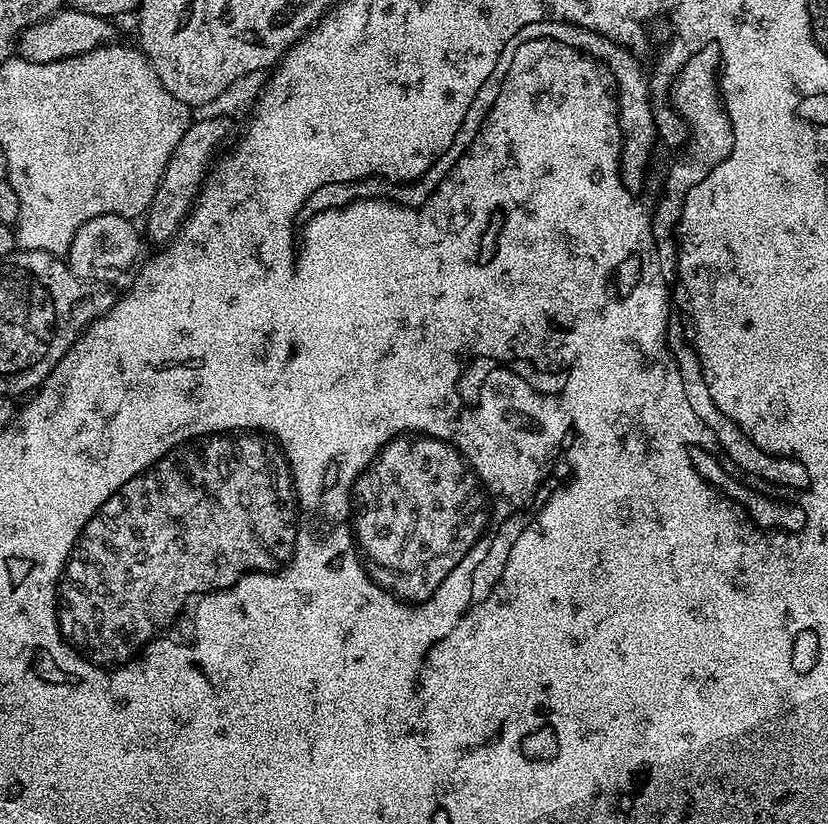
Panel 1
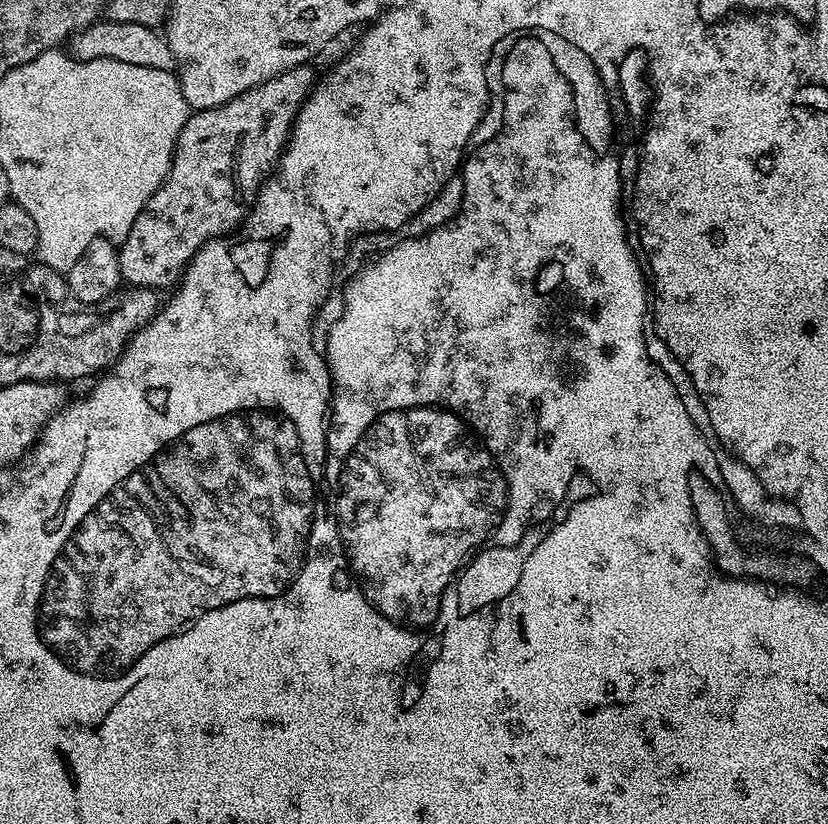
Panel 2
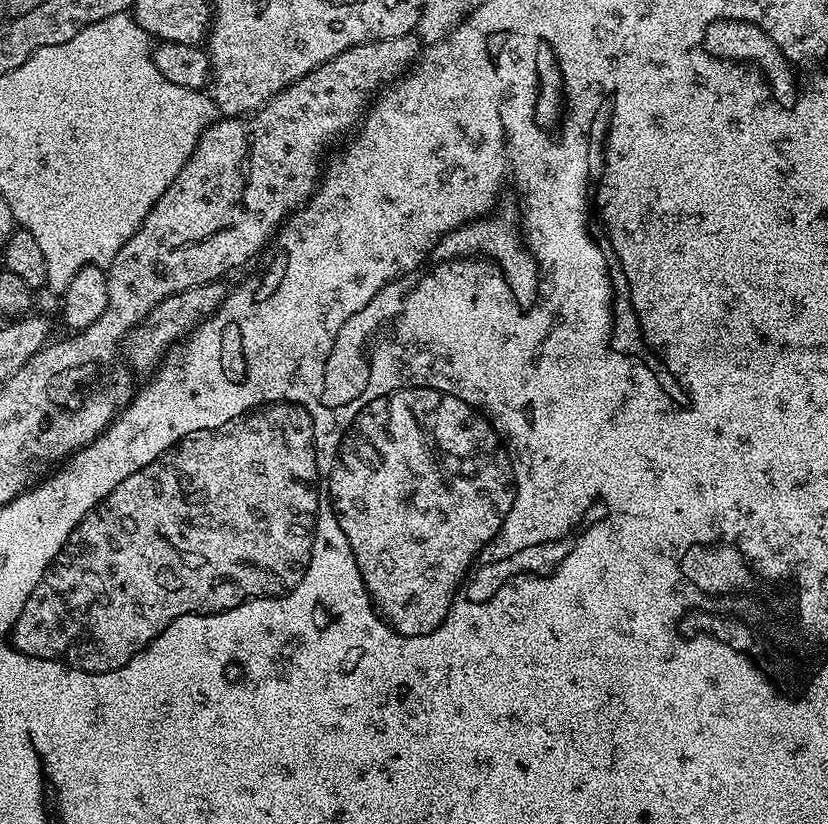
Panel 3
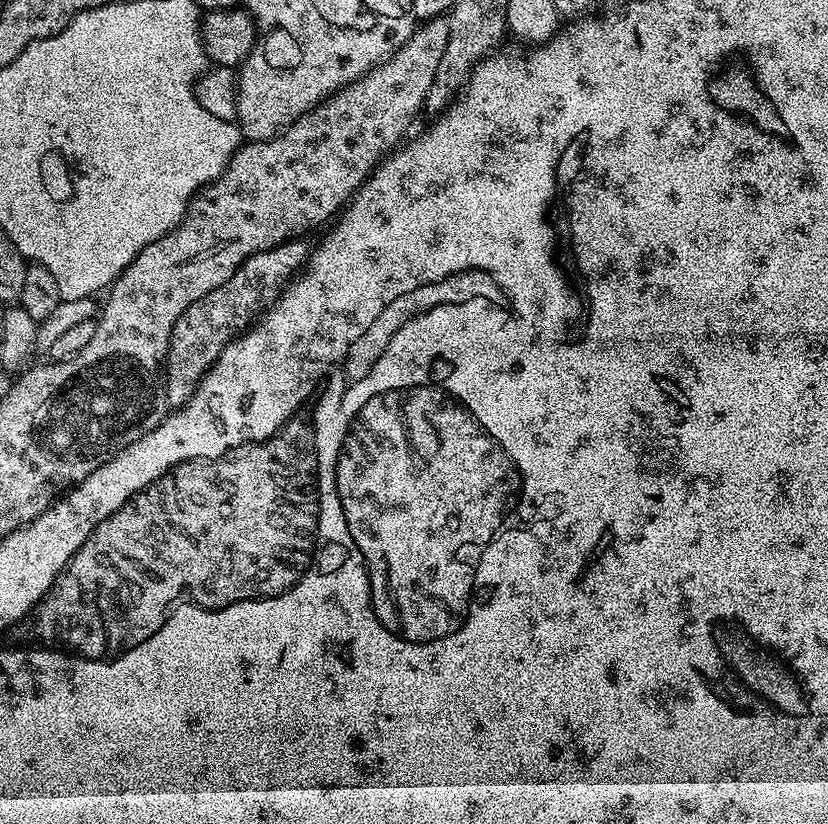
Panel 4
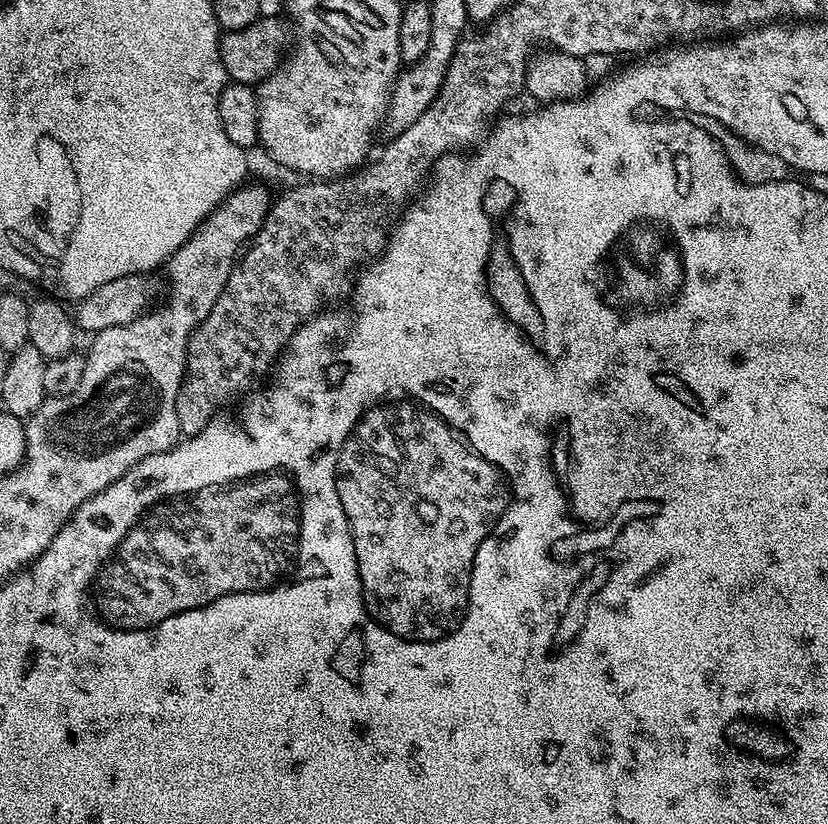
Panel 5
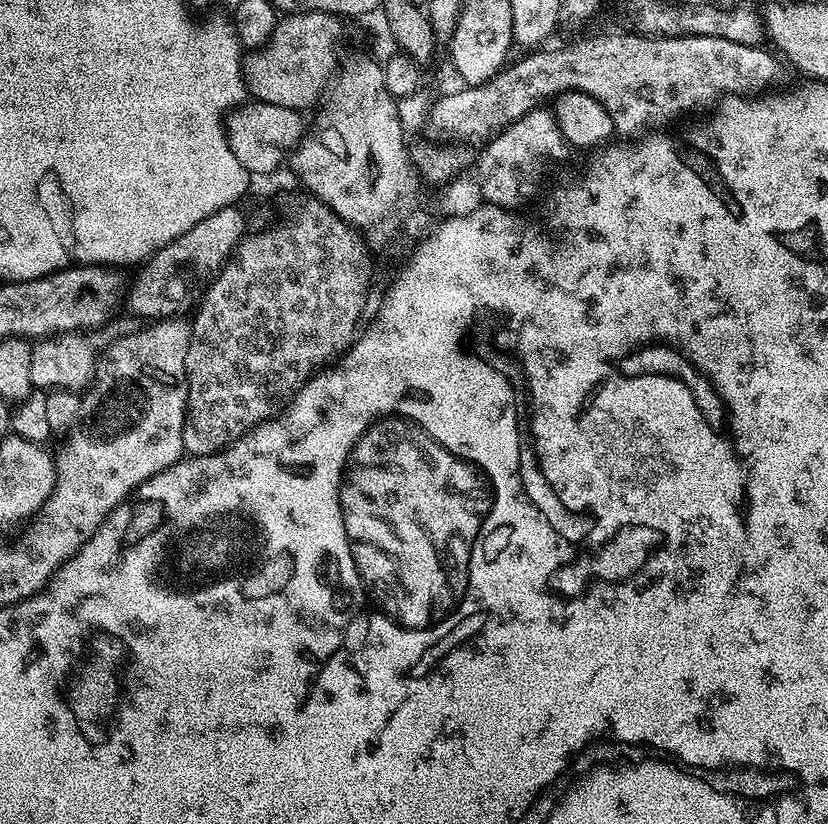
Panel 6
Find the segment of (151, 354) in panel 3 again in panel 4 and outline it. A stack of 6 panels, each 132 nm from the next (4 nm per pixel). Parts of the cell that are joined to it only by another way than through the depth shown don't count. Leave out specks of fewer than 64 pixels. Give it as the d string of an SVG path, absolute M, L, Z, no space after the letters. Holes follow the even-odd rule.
M304 238L287 240L270 250L247 256L236 273L222 282L218 290L210 290L206 298L198 298L198 302L186 306L182 318L174 322L168 343L164 388L168 391L169 409L183 408L196 393L201 378L212 369L224 347L247 332L276 303L289 281L308 263L308 242Z

